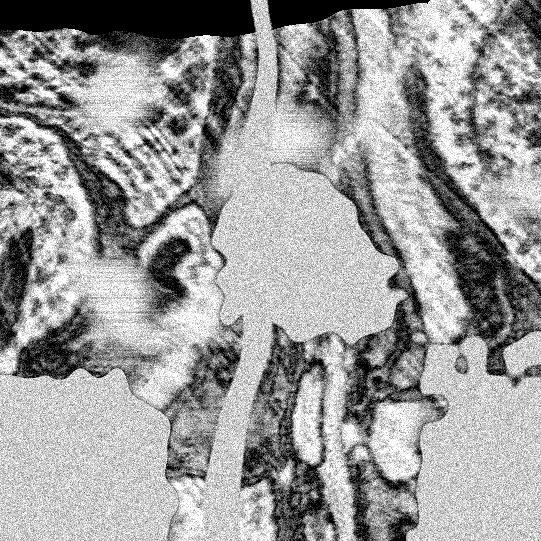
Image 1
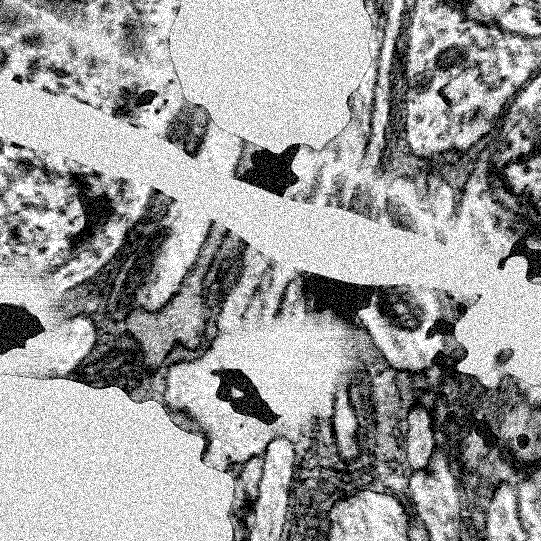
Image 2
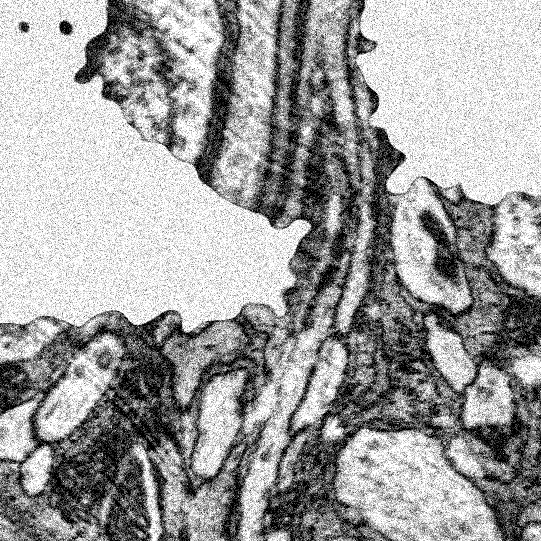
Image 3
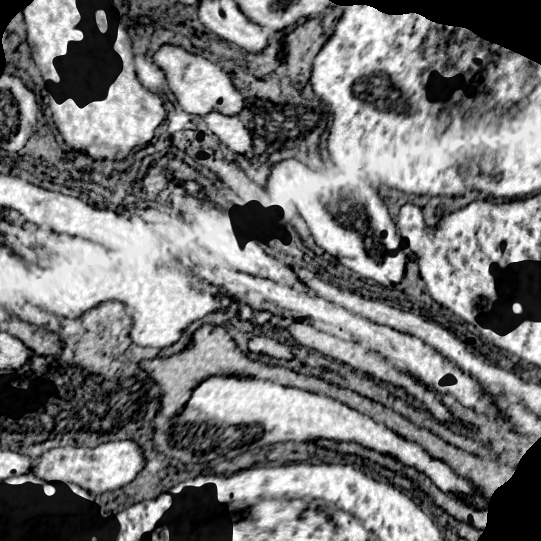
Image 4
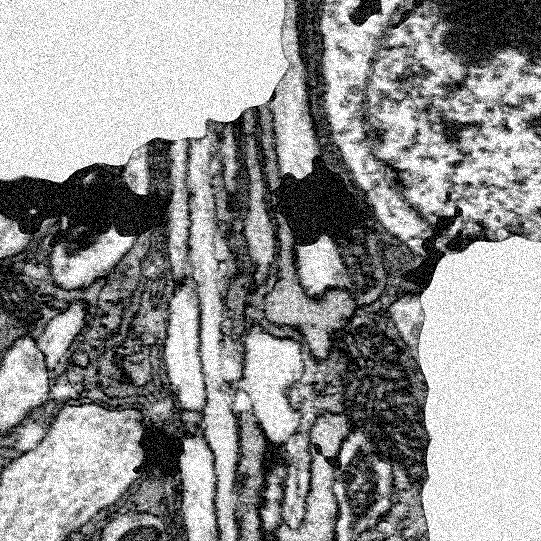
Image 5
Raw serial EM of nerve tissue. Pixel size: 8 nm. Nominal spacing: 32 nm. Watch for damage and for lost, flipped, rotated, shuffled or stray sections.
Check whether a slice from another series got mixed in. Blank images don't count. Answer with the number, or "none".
none

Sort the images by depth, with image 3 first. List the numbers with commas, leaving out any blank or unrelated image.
3, 1, 5, 4, 2

